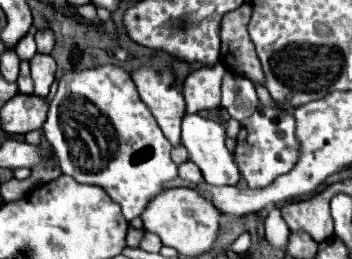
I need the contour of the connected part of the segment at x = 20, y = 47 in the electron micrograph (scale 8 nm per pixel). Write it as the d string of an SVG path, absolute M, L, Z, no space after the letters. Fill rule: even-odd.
M26 34L18 44L16 44L16 54L22 58L22 60L30 60L34 54L36 54L36 40L32 34Z

